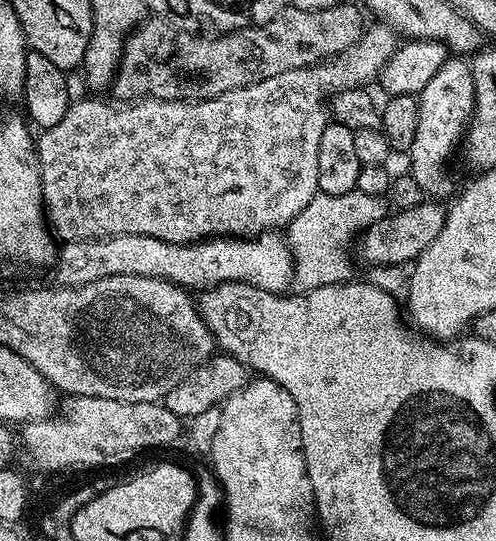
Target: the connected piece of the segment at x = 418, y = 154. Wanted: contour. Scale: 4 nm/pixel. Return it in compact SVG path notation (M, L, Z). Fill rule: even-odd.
M449 56L445 64L441 64L433 75L433 80L425 84L425 88L417 95L419 112L417 114L417 137L409 151L411 166L409 172L417 184L421 184L424 195L435 200L446 199L446 194L454 195L455 186L447 175L446 162L451 153L456 153L457 147L463 141L475 107L475 89L471 75L471 63L463 56Z

